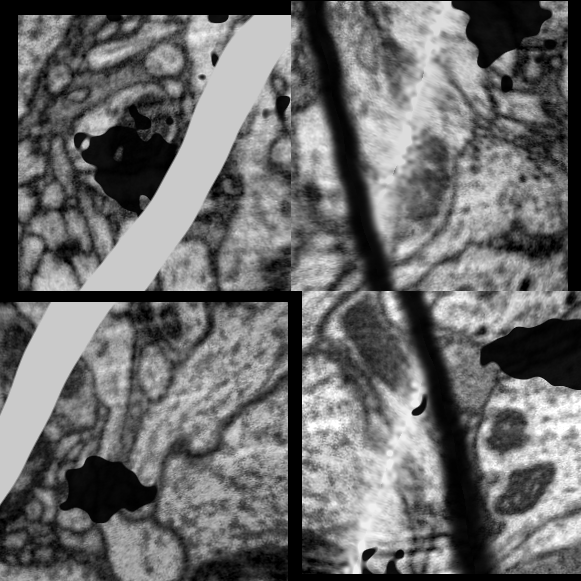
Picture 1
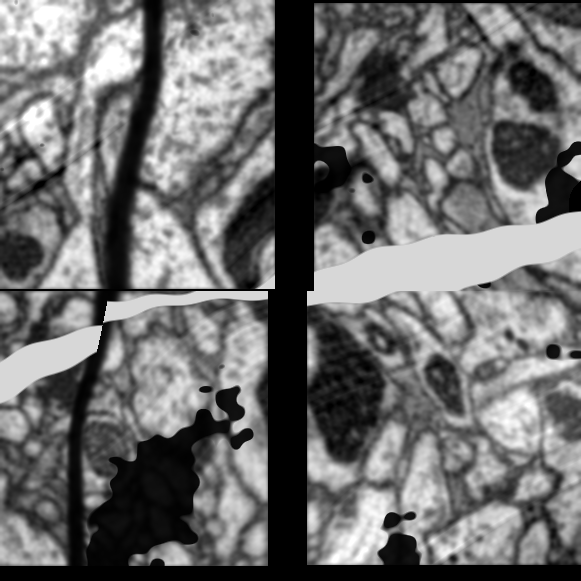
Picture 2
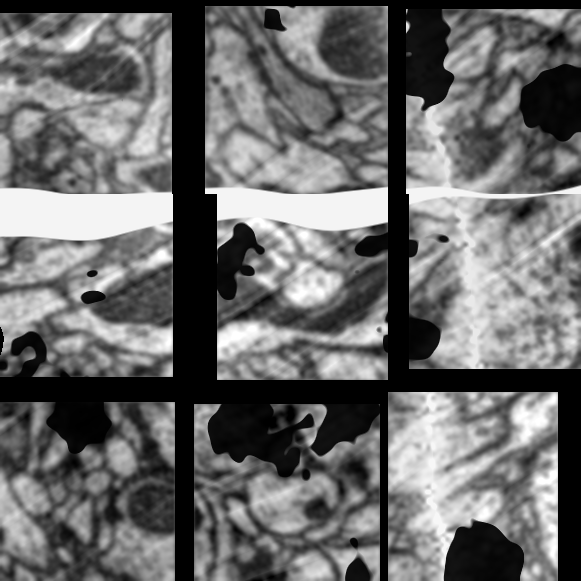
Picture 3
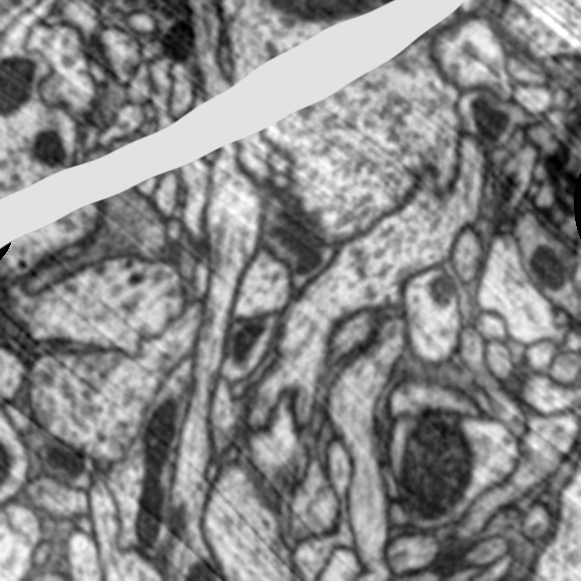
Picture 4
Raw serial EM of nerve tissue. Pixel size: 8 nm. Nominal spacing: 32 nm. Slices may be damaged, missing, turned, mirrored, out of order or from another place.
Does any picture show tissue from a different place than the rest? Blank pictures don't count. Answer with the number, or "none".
none

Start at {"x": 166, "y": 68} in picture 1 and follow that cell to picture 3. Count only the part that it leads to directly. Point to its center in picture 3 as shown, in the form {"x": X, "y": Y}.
{"x": 80, "y": 521}

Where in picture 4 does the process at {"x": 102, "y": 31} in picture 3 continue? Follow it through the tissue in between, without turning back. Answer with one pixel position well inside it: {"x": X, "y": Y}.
{"x": 20, "y": 414}

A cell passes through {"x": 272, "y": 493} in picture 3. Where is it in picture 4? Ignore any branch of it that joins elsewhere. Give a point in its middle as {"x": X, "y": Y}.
{"x": 432, "y": 319}

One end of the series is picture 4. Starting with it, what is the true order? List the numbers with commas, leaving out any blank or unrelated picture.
4, 1, 2, 3

